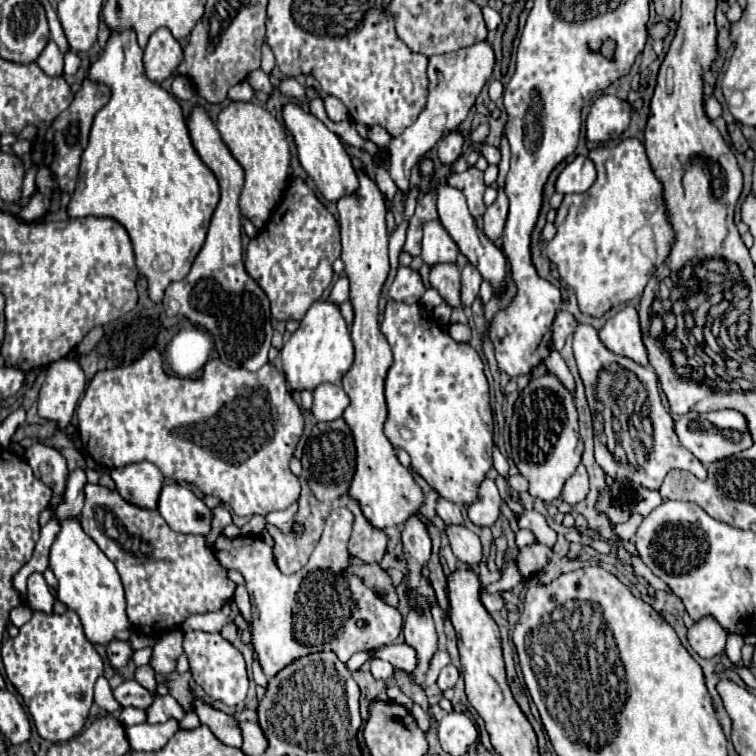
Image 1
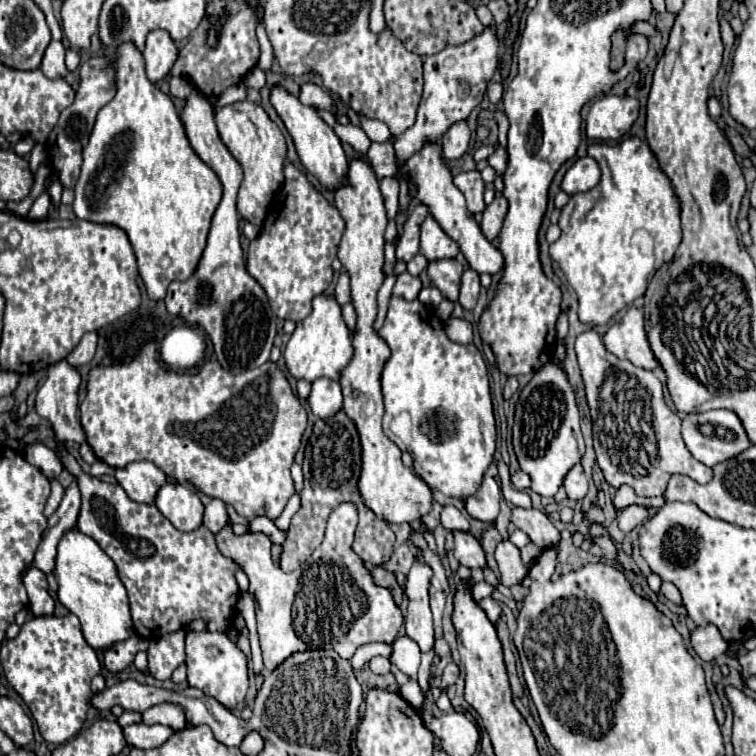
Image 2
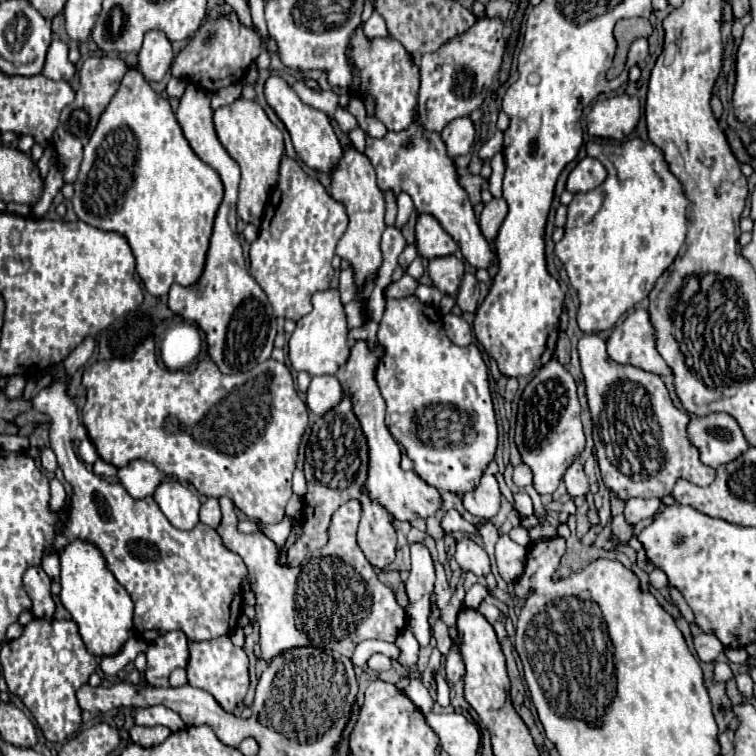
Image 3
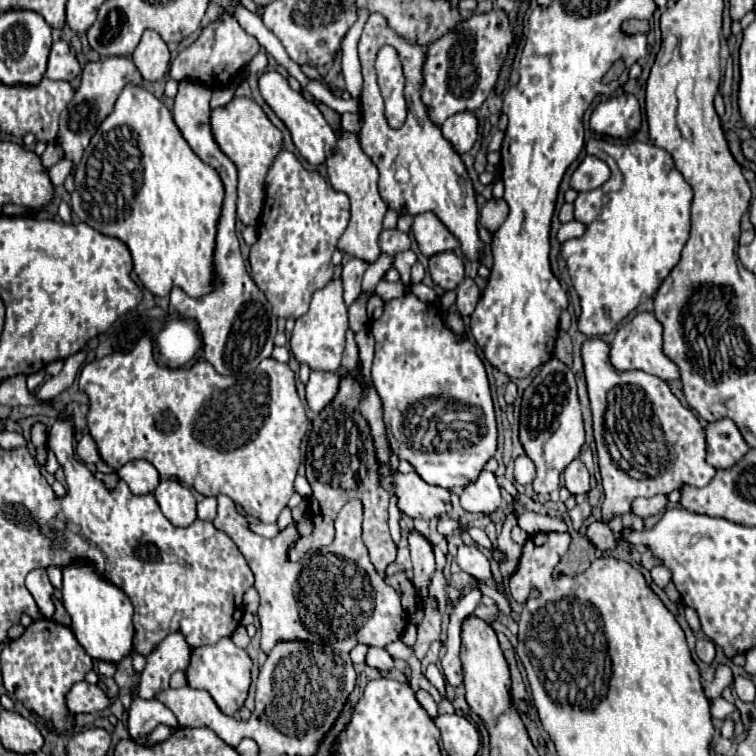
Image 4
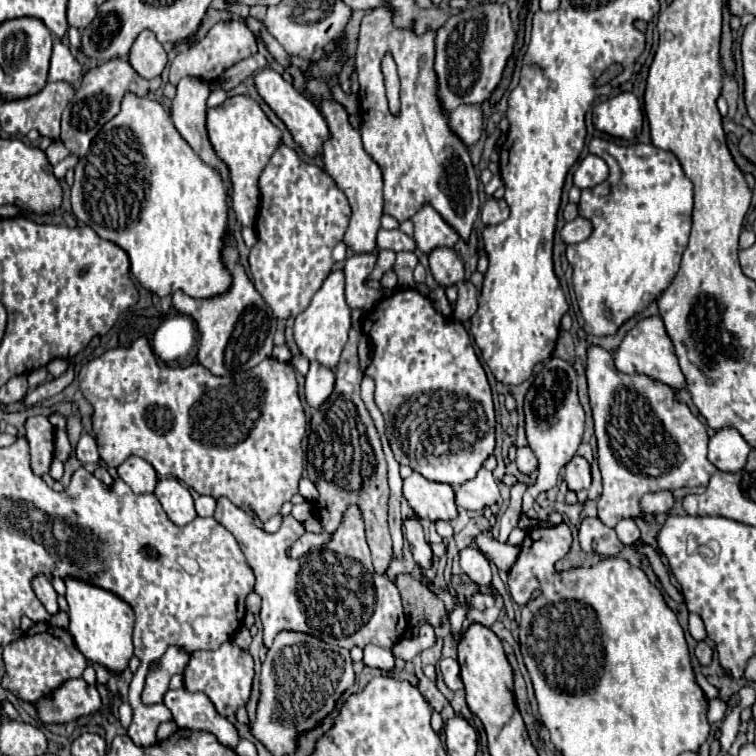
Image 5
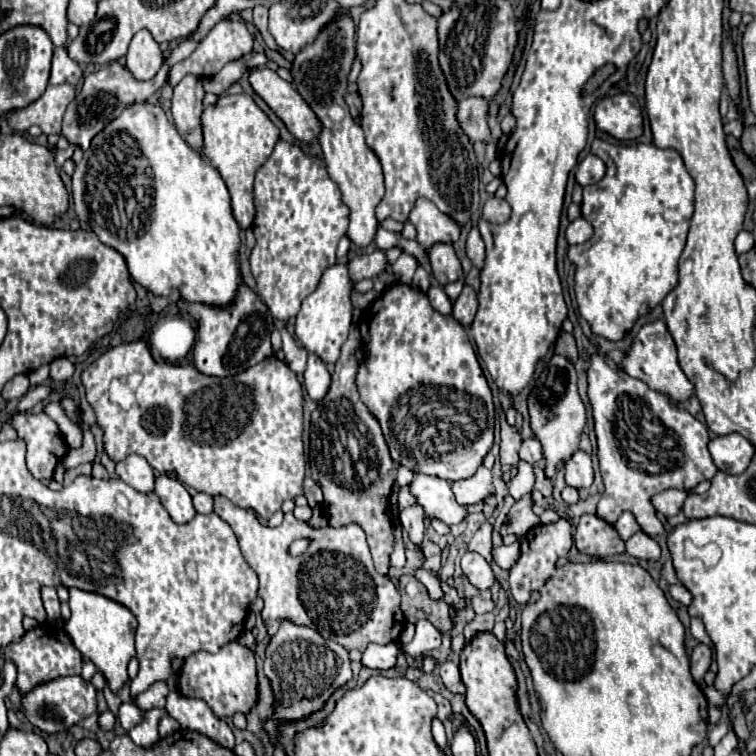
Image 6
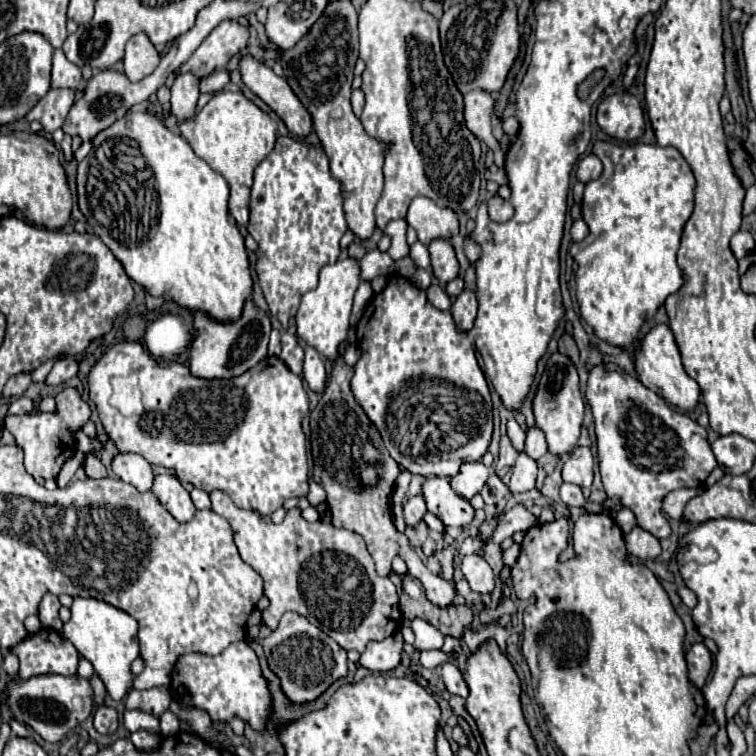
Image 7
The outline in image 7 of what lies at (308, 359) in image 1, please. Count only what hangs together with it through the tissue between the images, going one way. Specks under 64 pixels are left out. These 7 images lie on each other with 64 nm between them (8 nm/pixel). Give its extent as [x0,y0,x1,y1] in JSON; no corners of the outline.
[296,256,360,360]

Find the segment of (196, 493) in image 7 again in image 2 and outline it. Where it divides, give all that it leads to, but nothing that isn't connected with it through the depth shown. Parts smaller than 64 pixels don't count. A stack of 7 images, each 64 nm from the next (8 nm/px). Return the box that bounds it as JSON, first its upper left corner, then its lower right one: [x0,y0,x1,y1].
[204,500,228,534]

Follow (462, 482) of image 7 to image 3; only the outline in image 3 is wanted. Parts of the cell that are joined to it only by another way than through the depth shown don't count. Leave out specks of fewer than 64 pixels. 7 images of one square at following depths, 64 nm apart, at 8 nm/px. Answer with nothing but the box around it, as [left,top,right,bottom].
[464,474,500,520]

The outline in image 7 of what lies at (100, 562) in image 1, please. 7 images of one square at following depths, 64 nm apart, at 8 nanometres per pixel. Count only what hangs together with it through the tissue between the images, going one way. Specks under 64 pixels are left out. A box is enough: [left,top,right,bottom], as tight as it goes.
[62,596,138,700]

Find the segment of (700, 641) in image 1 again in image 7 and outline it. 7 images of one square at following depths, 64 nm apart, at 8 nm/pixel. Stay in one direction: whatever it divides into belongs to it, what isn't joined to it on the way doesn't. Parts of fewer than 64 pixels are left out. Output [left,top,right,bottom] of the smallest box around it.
[686,642,712,688]

